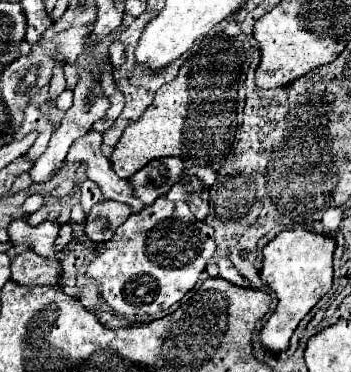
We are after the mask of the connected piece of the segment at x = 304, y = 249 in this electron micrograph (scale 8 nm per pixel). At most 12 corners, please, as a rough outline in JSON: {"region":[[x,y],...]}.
{"region":[[297,227],[263,249],[277,311],[261,329],[279,353],[331,289],[335,239]]}

